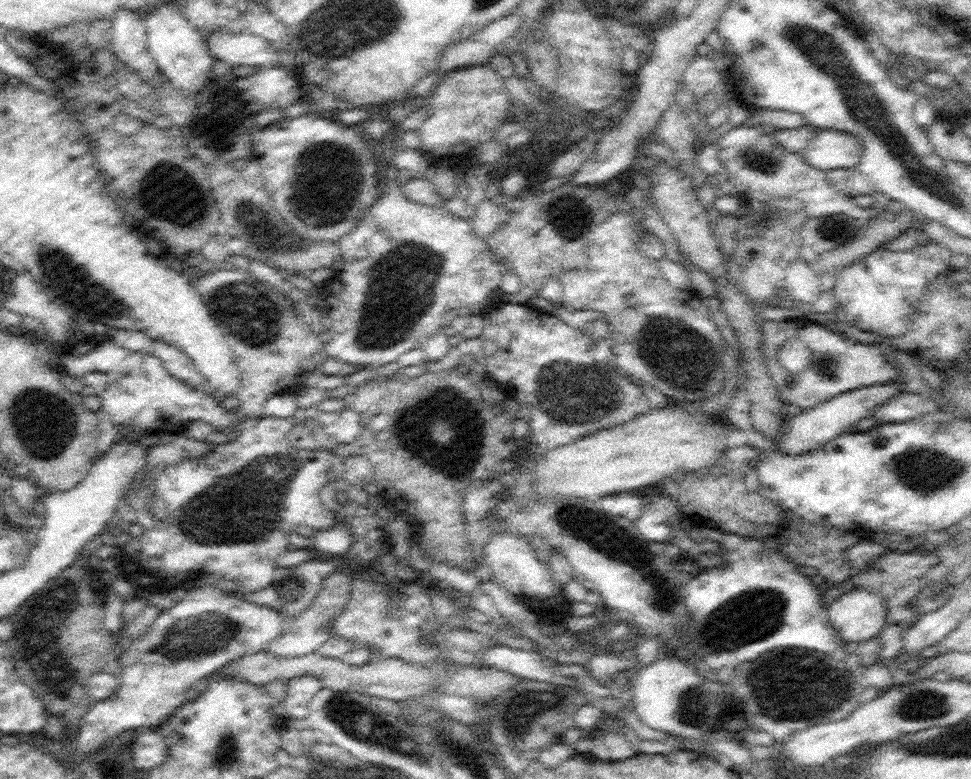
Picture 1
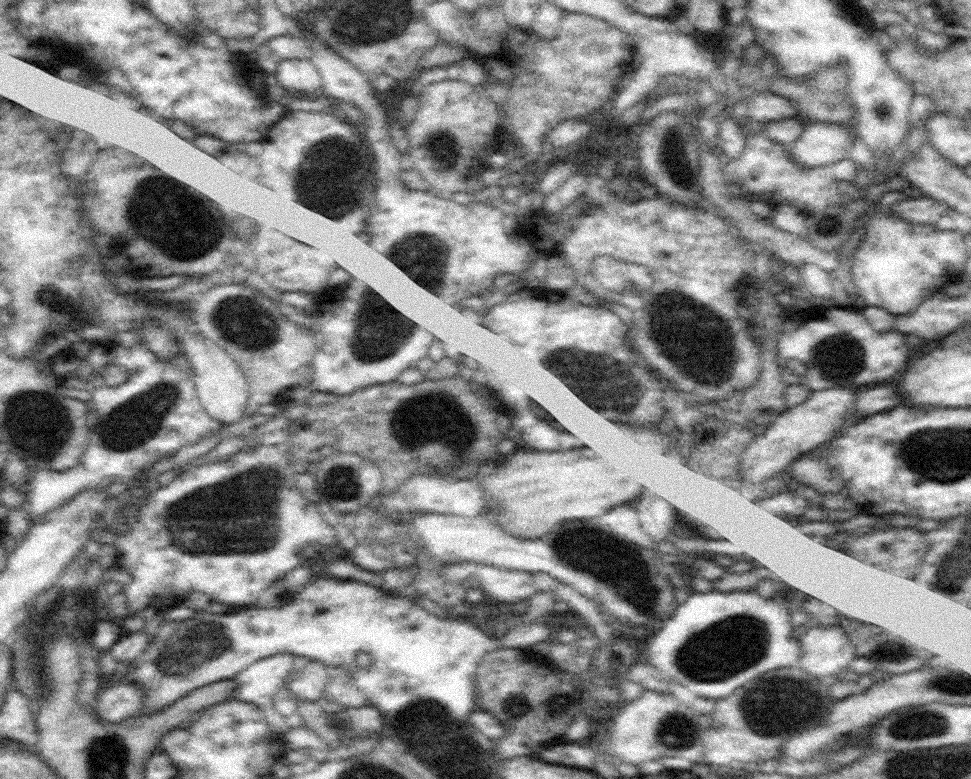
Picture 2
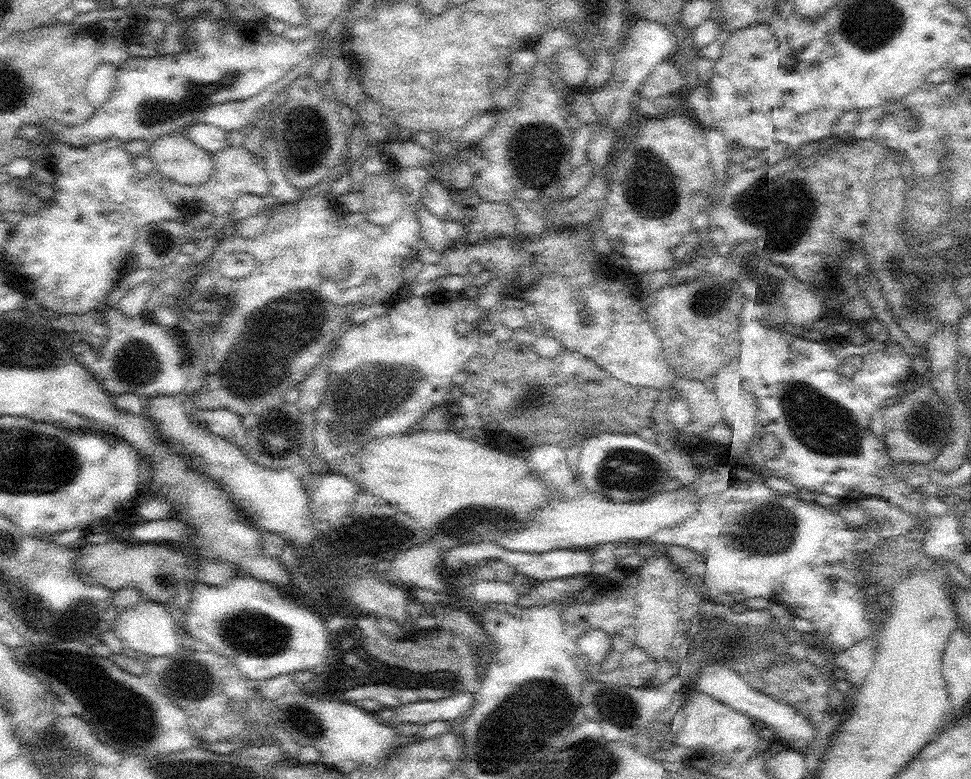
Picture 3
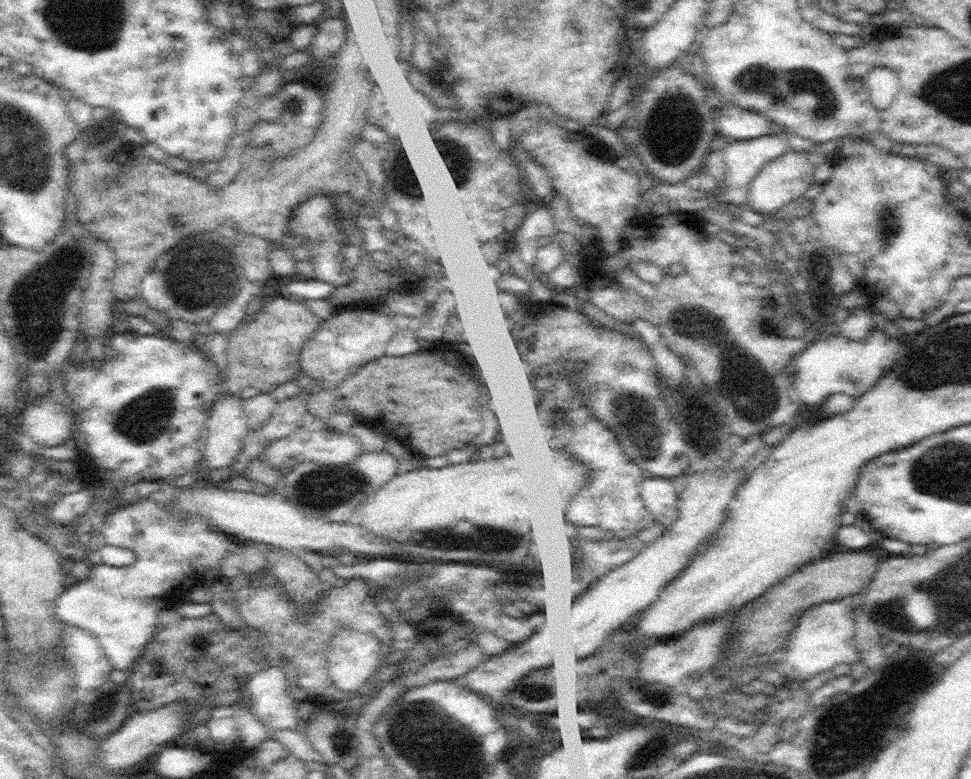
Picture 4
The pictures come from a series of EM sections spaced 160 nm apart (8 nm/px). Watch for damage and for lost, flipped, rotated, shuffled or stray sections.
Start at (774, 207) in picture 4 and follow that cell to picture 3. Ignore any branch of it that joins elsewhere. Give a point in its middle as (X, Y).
(175, 158)

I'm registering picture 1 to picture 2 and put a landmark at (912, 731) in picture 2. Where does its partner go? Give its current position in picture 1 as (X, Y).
(925, 709)

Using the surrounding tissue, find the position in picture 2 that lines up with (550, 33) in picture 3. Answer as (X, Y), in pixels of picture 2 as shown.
(424, 39)

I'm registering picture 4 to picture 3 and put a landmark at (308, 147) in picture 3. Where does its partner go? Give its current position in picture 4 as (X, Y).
(673, 155)

